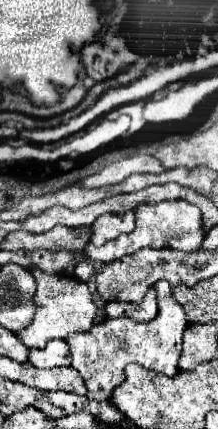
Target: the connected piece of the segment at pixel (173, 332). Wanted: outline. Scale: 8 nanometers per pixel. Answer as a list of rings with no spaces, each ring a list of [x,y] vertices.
[[[159,280],[155,284],[157,292],[157,306],[159,312],[149,322],[133,322],[127,316],[109,318],[99,324],[93,324],[87,332],[69,334],[67,344],[71,348],[73,362],[71,366],[81,374],[87,386],[87,398],[89,400],[109,400],[115,386],[119,386],[125,378],[125,366],[129,362],[137,362],[147,370],[161,372],[165,376],[175,376],[179,372],[179,356],[181,356],[181,344],[183,344],[183,332],[187,320],[183,316],[183,308],[175,302],[171,302],[171,288],[167,280]]]

